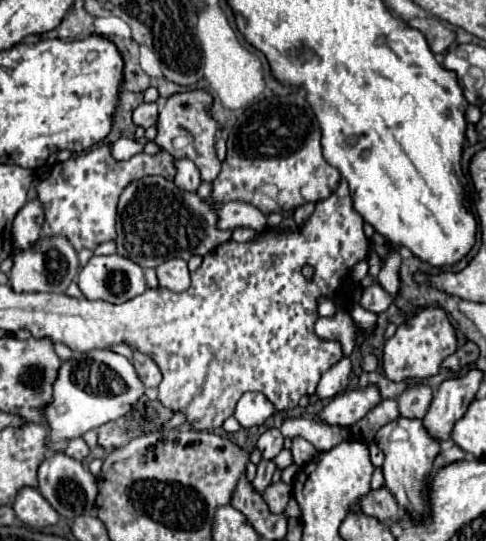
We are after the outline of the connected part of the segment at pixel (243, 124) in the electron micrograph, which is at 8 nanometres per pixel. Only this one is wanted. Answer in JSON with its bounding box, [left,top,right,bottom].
[212,89,340,211]

